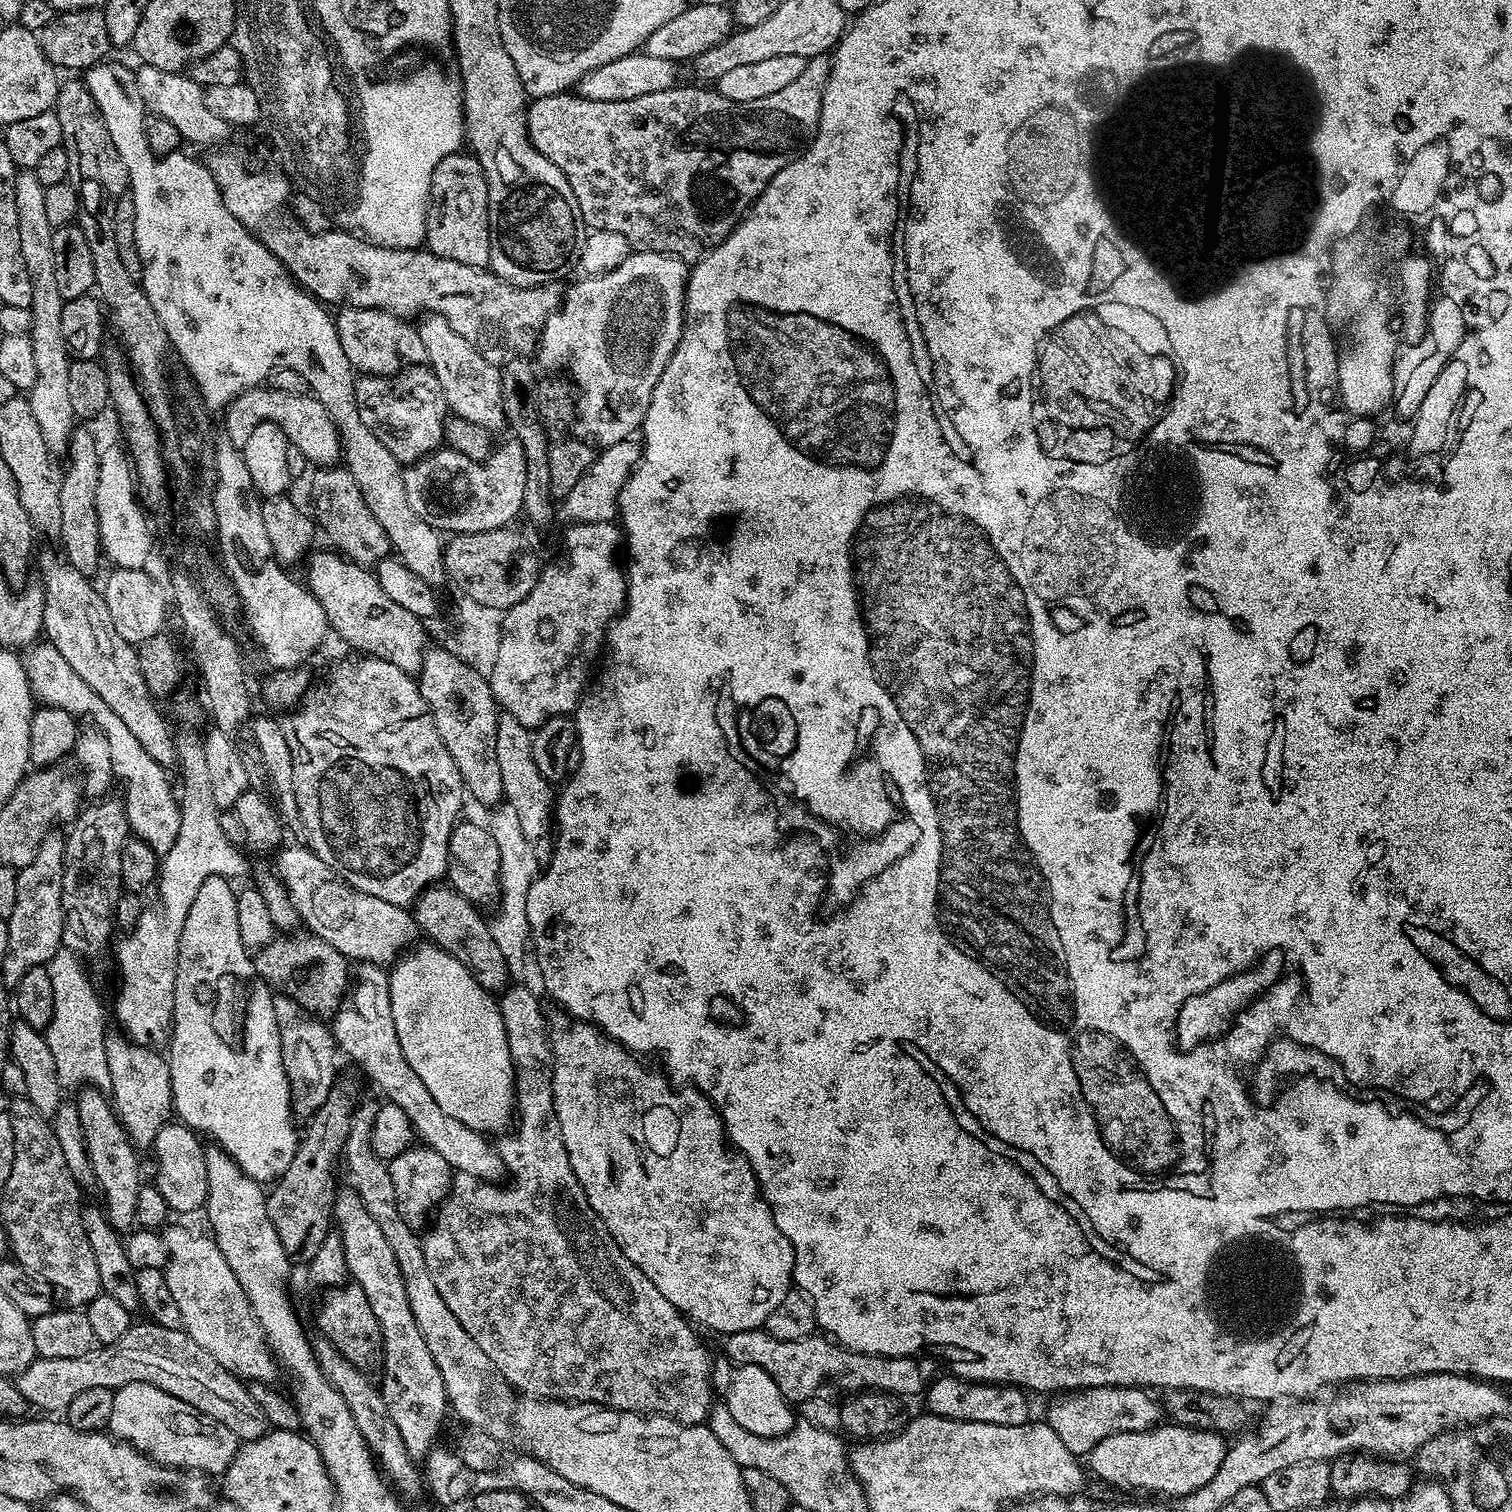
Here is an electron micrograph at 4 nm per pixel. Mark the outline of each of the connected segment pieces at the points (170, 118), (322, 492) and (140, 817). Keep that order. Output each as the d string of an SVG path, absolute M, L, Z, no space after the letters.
M144 64L140 66L140 68L137 67L135 73L138 94L142 98L145 109L147 109L149 113L161 116L167 122L170 122L171 125L178 130L181 141L188 143L189 140L192 144L212 144L215 140L224 140L227 138L228 132L230 133L230 125L226 122L222 122L222 118L217 118L215 114L210 114L210 109L206 106L206 102L204 101L204 89L193 82L188 75L158 70L149 64Z
M326 466L317 469L312 478L312 508L319 531L328 535L335 551L343 554L353 564L374 566L379 560L389 559L392 543L378 523L378 518L370 514L362 490L348 470L342 466Z
M40 642L27 653L26 667L28 681L32 687L33 697L45 708L66 710L70 715L83 718L92 716L91 723L100 729L106 742L110 742L110 762L112 774L117 781L124 780L124 813L128 818L131 835L137 840L146 842L146 846L153 848L158 854L168 853L178 838L180 820L180 801L177 793L172 793L172 784L168 781L169 773L146 750L142 742L134 738L134 734L122 723L122 718L74 674L70 662L62 658L53 644Z

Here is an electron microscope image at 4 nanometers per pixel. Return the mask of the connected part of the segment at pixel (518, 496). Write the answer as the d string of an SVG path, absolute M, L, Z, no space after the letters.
M508 438L483 460L468 458L447 446L429 452L404 468L406 496L424 522L444 534L464 535L507 527L523 511L526 458L521 443Z

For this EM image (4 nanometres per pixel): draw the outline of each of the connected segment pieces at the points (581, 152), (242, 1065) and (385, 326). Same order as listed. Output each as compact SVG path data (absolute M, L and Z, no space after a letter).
M827 55L811 57L811 59L805 63L802 74L798 74L798 78L794 78L794 82L790 82L790 86L786 86L783 90L777 90L776 93L770 94L767 98L754 98L754 102L734 102L730 98L722 98L720 92L708 86L696 86L700 88L683 88L683 86L677 86L674 88L667 88L666 90L658 90L654 94L642 94L642 98L630 98L629 100L619 100L618 102L592 101L577 94L573 94L571 91L559 92L553 96L538 96L528 105L528 133L530 134L530 142L538 150L538 154L550 158L550 162L554 162L554 166L558 166L558 170L562 170L562 174L566 174L566 182L570 182L570 190L574 190L574 198L578 198L578 210L582 210L582 218L589 229L614 230L614 234L622 234L625 236L625 238L628 239L629 245L637 252L666 252L670 256L680 257L680 259L685 262L695 262L700 259L705 249L716 247L716 245L720 244L730 235L737 224L739 224L741 216L752 207L753 202L760 197L762 190L764 190L768 183L774 178L774 174L778 174L778 170L782 170L790 162L794 162L798 159L800 153L808 147L812 137L816 134L816 127L820 121L822 94L824 93L824 87L828 81L828 75L831 69L832 65Z
M222 876L206 878L182 926L170 1033L171 1043L176 1043L174 1092L177 1097L188 1096L186 1123L193 1132L213 1136L216 1139L213 1141L234 1158L251 1180L276 1182L294 1159L298 1124L292 1111L291 1088L282 1066L273 993L256 973L253 957L242 942L242 934L238 934L237 889L232 888L232 884L231 879Z
M344 306L335 313L334 319L342 350L346 350L352 361L358 361L359 367L361 364L363 371L369 375L391 377L401 371L400 360L405 360L403 363L408 366L420 366L425 363L428 351L426 346L422 346L419 327L405 317L395 316L385 308Z

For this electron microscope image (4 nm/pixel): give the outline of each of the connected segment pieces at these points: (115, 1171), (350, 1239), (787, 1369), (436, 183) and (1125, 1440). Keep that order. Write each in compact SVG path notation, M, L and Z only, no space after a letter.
M85 1086L75 1093L74 1105L78 1112L78 1121L81 1123L85 1146L88 1150L89 1164L92 1167L92 1176L95 1187L100 1187L104 1195L102 1207L108 1215L112 1227L117 1230L131 1229L136 1224L134 1210L138 1203L138 1190L142 1183L140 1177L140 1160L138 1149L132 1143L124 1123L120 1120L111 1099L101 1089Z
M343 1188L336 1193L332 1215L342 1238L346 1266L350 1266L351 1276L358 1286L362 1286L366 1302L370 1302L370 1310L374 1310L374 1318L378 1318L378 1326L382 1330L384 1366L379 1377L381 1380L378 1380L379 1392L402 1434L407 1453L414 1461L420 1462L428 1455L432 1445L437 1443L439 1436L436 1435L444 1424L444 1411L445 1414L449 1411L446 1386L443 1385L442 1374L435 1365L434 1357L426 1347L426 1341L422 1339L422 1330L418 1330L418 1322L414 1322L414 1313L406 1298L406 1285L402 1283L402 1270L398 1270L394 1250L390 1250L378 1222L374 1222L370 1210L366 1210L355 1188Z
M751 1328L729 1332L723 1355L734 1364L758 1366L760 1373L770 1374L778 1390L790 1402L796 1400L832 1400L835 1396L847 1398L857 1392L871 1390L888 1392L892 1396L909 1398L925 1391L926 1379L920 1373L911 1355L867 1356L842 1348L831 1339L813 1334L798 1341L779 1341L765 1330Z
M461 150L434 166L428 195L428 221L424 235L427 251L475 268L488 268L488 179L476 157Z
M1161 1422L1155 1428L1141 1432L1110 1434L1110 1438L1104 1438L1098 1442L1098 1446L1094 1446L1094 1450L1088 1452L1086 1468L1091 1475L1093 1472L1112 1488L1153 1492L1156 1498L1183 1498L1206 1486L1206 1482L1218 1474L1225 1451L1226 1440L1219 1432L1187 1428L1185 1424L1175 1422Z

